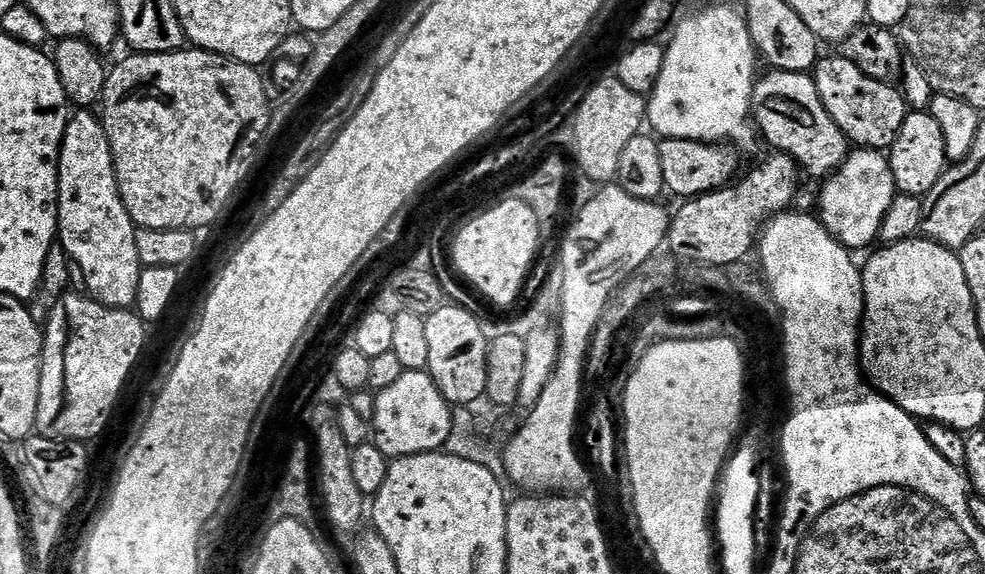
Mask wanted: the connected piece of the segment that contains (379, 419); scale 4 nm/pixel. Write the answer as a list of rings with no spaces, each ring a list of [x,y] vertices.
[[[404,371],[398,382],[375,393],[375,397],[374,418],[370,424],[374,429],[374,442],[382,454],[389,458],[399,458],[443,449],[451,432],[453,405],[442,398],[438,386],[434,386],[427,371]]]

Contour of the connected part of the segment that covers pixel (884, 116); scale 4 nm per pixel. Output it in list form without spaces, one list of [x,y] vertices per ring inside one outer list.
[[[843,54],[826,56],[817,59],[814,79],[830,118],[834,118],[834,122],[853,145],[877,150],[891,148],[910,111],[904,103],[901,89],[862,74],[862,70],[858,70],[858,66],[854,66],[854,62],[850,62]]]

